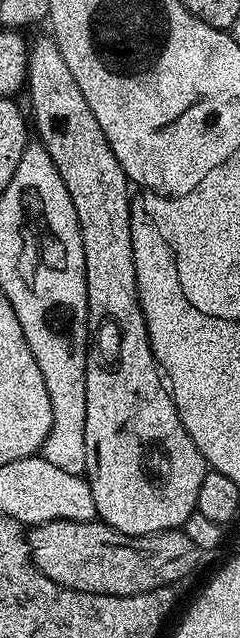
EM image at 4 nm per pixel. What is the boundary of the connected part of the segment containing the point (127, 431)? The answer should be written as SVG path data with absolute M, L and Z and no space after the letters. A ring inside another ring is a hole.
M45 35L31 41L28 93L28 112L36 140L45 148L47 155L51 155L55 171L59 171L63 184L67 186L67 195L71 195L71 203L75 203L83 239L89 316L89 350L85 368L87 463L84 476L95 499L97 517L111 528L132 537L181 529L188 517L197 512L199 487L203 484L207 466L199 447L195 447L191 435L187 435L183 419L179 419L173 394L169 392L151 351L145 313L137 294L133 262L135 214L129 210L131 182L125 176L123 167L119 167L119 159L115 159L115 151L111 151L107 135L103 135L103 127L99 127L99 119L95 119L91 107L87 107L87 99L83 99L83 91L79 91L79 83L75 83L75 75L71 75L71 67L67 67L67 59L63 59L52 36Z

